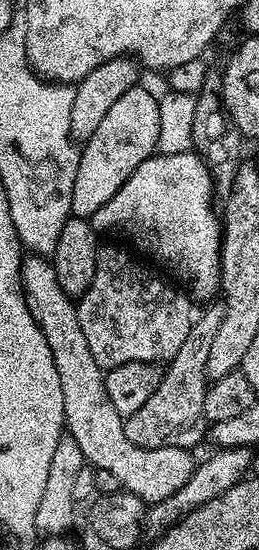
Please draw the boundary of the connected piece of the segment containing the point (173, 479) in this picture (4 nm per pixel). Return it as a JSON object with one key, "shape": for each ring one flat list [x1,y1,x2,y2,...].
{"shape":[[29,254,21,261,21,295,27,302,35,326,43,330,47,346,51,346,51,358,55,358,55,370,59,370,59,386,63,386,63,410,68,435,83,450,86,461,96,470,111,470,119,478,124,491,135,494,146,505,171,498,195,467,193,452,187,448,140,448,128,438,123,418,113,409,113,398,107,387,107,376,95,362,87,338,83,338,83,326,79,326,79,314,74,297,68,296,55,278,52,263,46,257]]}

